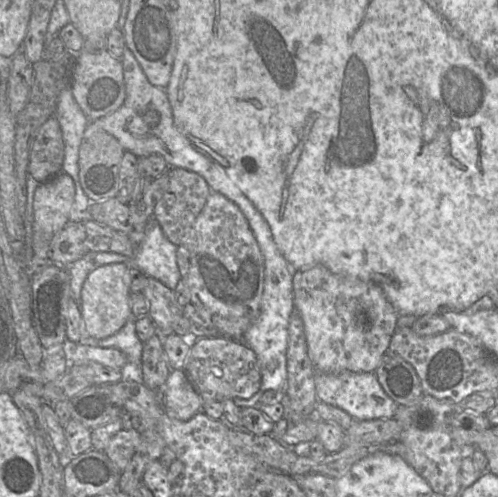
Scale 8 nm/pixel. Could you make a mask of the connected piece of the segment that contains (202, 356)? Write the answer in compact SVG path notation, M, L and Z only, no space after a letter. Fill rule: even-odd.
M226 336L201 337L191 342L184 371L203 402L250 398L260 388L261 372L255 352L241 340Z

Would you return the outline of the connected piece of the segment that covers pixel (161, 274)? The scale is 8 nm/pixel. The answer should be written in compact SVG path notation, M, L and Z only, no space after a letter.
M152 218L143 235L138 239L134 256L128 257L114 252L97 252L93 261L97 266L110 263L125 263L141 270L171 290L175 290L181 279L177 262L178 246L165 236L161 226Z

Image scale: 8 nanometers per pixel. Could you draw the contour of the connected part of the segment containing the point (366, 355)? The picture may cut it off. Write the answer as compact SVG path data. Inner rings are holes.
M322 264L300 269L293 277L294 307L302 318L309 357L316 372L375 372L388 351L400 316L380 285L369 280L335 274Z

